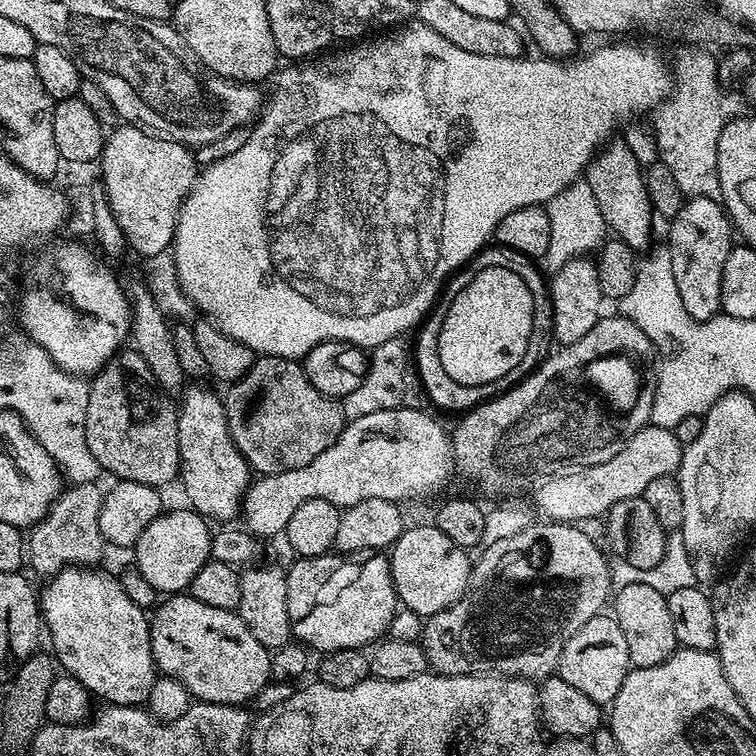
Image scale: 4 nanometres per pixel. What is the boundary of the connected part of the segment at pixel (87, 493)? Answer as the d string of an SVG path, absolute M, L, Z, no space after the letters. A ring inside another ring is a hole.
M91 480L85 484L72 484L65 489L53 504L47 516L31 529L26 540L26 556L30 568L41 572L44 578L51 578L61 568L69 566L96 566L101 562L106 541L98 526L98 514L106 491L103 483Z

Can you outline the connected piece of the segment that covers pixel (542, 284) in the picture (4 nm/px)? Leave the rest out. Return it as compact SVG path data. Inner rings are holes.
M485 246L468 261L466 266L457 268L444 281L439 294L436 296L436 300L432 304L432 307L428 309L428 315L424 317L422 323L419 325L419 332L420 337L417 338L416 344L414 340L414 369L420 376L421 384L425 388L429 401L433 405L437 404L438 407L445 408L448 412L463 414L469 408L477 408L479 404L486 403L492 397L499 396L502 392L510 391L515 384L519 384L521 380L525 380L530 372L535 372L541 359L549 355L550 347L548 348L548 343L552 344L554 340L552 293L549 281L542 271L541 265L533 257L524 256L521 252L514 251L513 248ZM487 268L510 270L510 274L518 274L518 278L528 276L528 272L532 272L532 276L536 276L538 290L530 292L530 298L532 299L532 329L530 330L530 338L528 339L528 355L522 358L522 362L518 362L518 366L514 370L510 370L510 374L498 378L493 384L463 384L462 382L454 382L454 378L450 378L450 374L446 374L446 370L442 370L442 358L438 358L438 334L442 330L444 313L452 305L454 298L458 298L458 294L462 294L462 290L466 290L466 286L476 277L476 273Z

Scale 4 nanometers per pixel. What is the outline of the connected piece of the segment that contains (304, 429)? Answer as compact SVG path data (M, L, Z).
M261 355L256 359L250 371L241 380L237 380L235 384L231 385L227 392L228 396L225 395L223 401L224 415L228 417L228 432L236 442L236 449L244 455L244 461L248 463L249 469L260 476L271 476L274 472L285 472L286 470L298 470L298 466L310 466L310 462L314 462L314 458L318 458L318 454L322 454L322 450L334 446L334 442L342 434L346 423L341 401L322 394L322 390L318 390L318 386L314 386L314 382L310 382L304 365L299 359L287 360L281 356Z

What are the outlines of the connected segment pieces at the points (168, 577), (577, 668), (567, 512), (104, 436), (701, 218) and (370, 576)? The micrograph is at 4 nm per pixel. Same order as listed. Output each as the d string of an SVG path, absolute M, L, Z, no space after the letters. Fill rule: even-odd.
M183 507L176 508L173 512L161 511L156 520L150 522L150 526L146 526L146 530L142 530L142 534L134 545L134 553L136 552L135 568L146 578L146 582L150 582L150 586L154 586L157 593L160 594L183 593L191 585L194 574L198 574L198 570L202 570L202 566L208 563L212 555L214 532L213 529L208 529L209 521L191 507Z
M601 614L587 620L566 642L560 655L558 675L570 682L574 690L582 690L586 698L601 706L608 706L615 700L618 690L622 690L622 682L628 677L629 671L622 626L618 626L615 615Z
M649 426L638 434L634 434L634 438L630 438L630 442L626 442L626 446L622 450L618 450L618 454L614 454L614 458L610 458L598 466L577 468L545 479L541 483L544 485L536 492L536 504L548 515L545 517L556 522L584 522L580 520L594 516L603 517L615 503L643 494L646 486L650 486L650 482L654 482L654 478L673 475L680 467L681 455L682 446L673 429Z
M128 356L119 357L120 364L109 362L91 381L86 406L86 444L90 454L100 463L105 473L113 472L117 481L129 480L149 484L159 489L180 476L180 443L178 442L178 408L171 404L169 397L154 383L151 375L139 367L131 368Z
M689 195L678 210L676 216L671 217L668 228L666 247L672 253L672 269L674 282L678 282L678 294L682 294L682 306L686 312L696 320L709 320L721 311L720 286L722 284L722 266L726 266L726 258L734 246L734 225L719 199L711 196Z
M374 554L372 564L364 568L364 576L360 576L360 580L356 580L356 584L352 584L352 588L348 588L340 600L336 600L336 604L320 608L320 612L308 616L300 628L292 628L292 636L309 649L317 648L320 654L344 648L363 649L377 643L391 629L397 612L398 595L396 583L392 580L391 559L384 554Z

